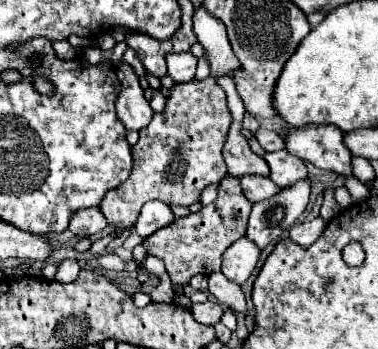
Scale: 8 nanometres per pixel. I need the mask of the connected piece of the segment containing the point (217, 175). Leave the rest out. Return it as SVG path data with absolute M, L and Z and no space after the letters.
M212 76L200 82L192 80L186 84L176 84L170 90L166 110L162 114L154 114L152 122L140 130L138 144L132 146L134 168L132 168L130 178L122 182L118 188L110 190L100 204L100 210L106 216L108 224L112 224L114 228L132 228L136 224L140 208L148 200L162 200L170 206L190 206L192 202L198 202L200 192L208 184L220 182L228 174L224 158L222 158L222 146L226 142L230 124L232 124L232 114L226 106L226 94Z

